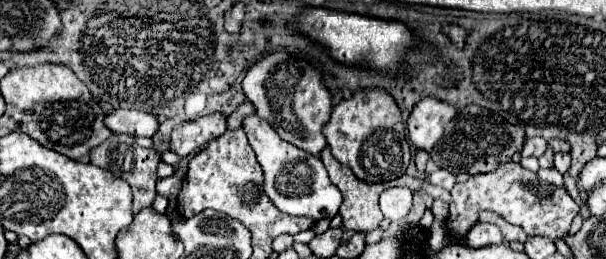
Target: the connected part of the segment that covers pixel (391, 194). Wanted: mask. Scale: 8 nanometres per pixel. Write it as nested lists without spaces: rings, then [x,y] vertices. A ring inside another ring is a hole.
[[[387,188],[379,198],[383,216],[391,222],[405,220],[411,210],[411,196],[413,192],[409,188]]]

